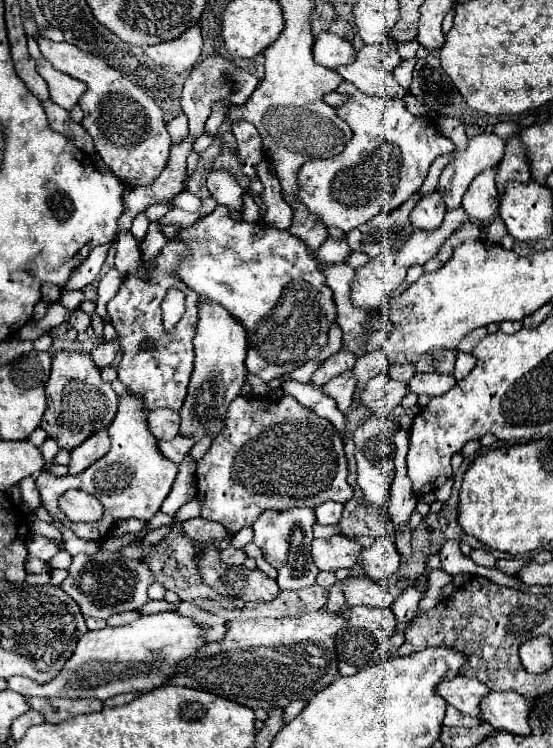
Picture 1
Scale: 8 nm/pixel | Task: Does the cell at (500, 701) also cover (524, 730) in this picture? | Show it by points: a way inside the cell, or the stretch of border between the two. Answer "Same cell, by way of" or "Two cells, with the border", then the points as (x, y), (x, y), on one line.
Same cell, by way of (506, 720)

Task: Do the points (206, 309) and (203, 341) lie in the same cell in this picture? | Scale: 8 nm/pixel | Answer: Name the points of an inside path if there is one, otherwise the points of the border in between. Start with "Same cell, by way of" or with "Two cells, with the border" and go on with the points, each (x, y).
Same cell, by way of (206, 325)

